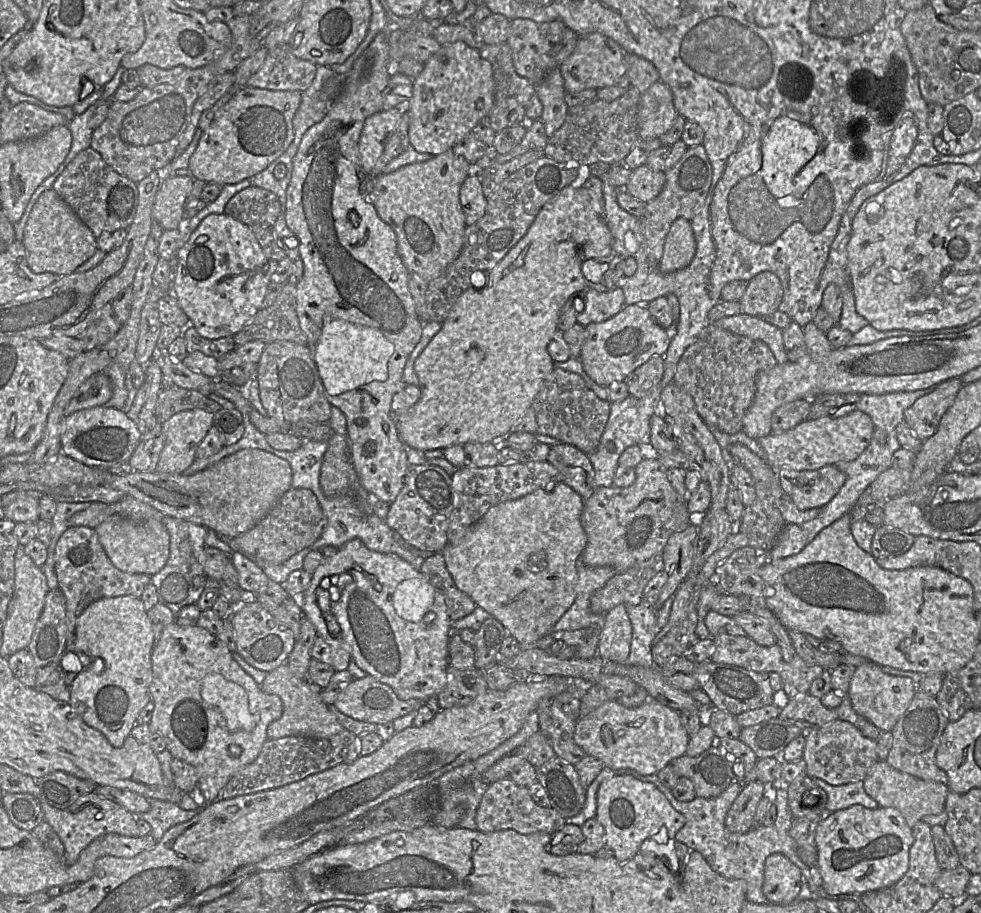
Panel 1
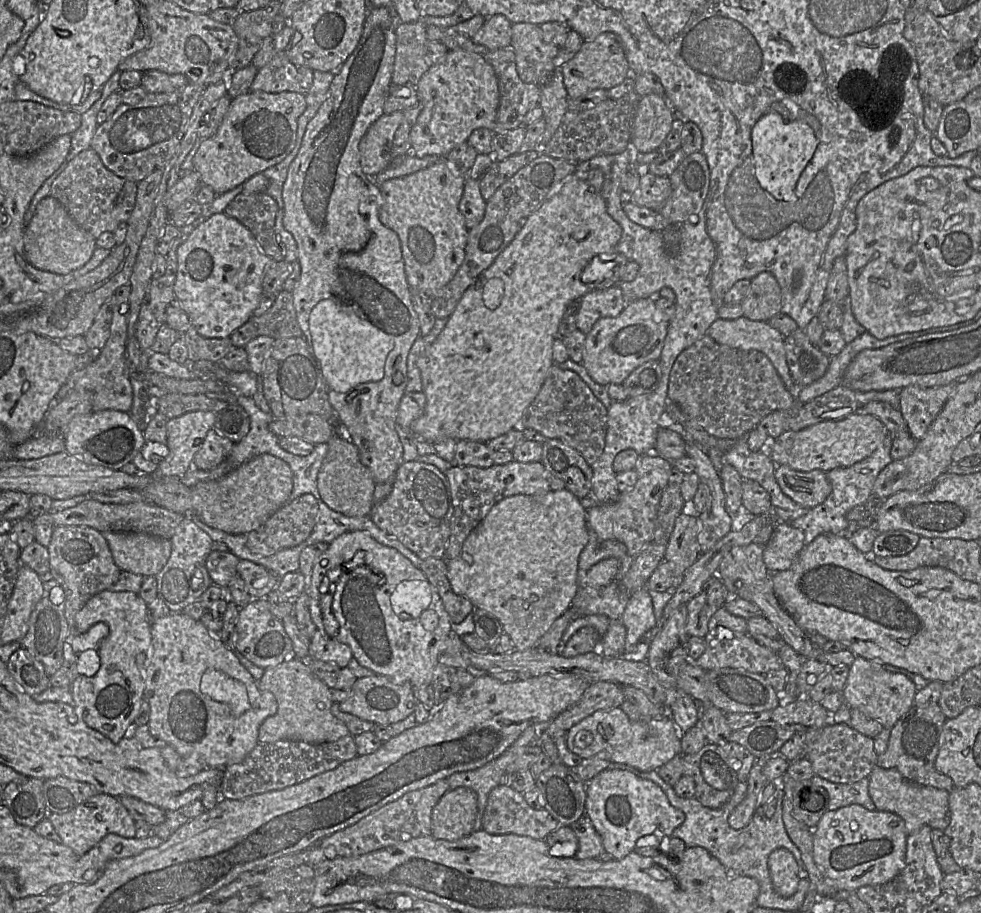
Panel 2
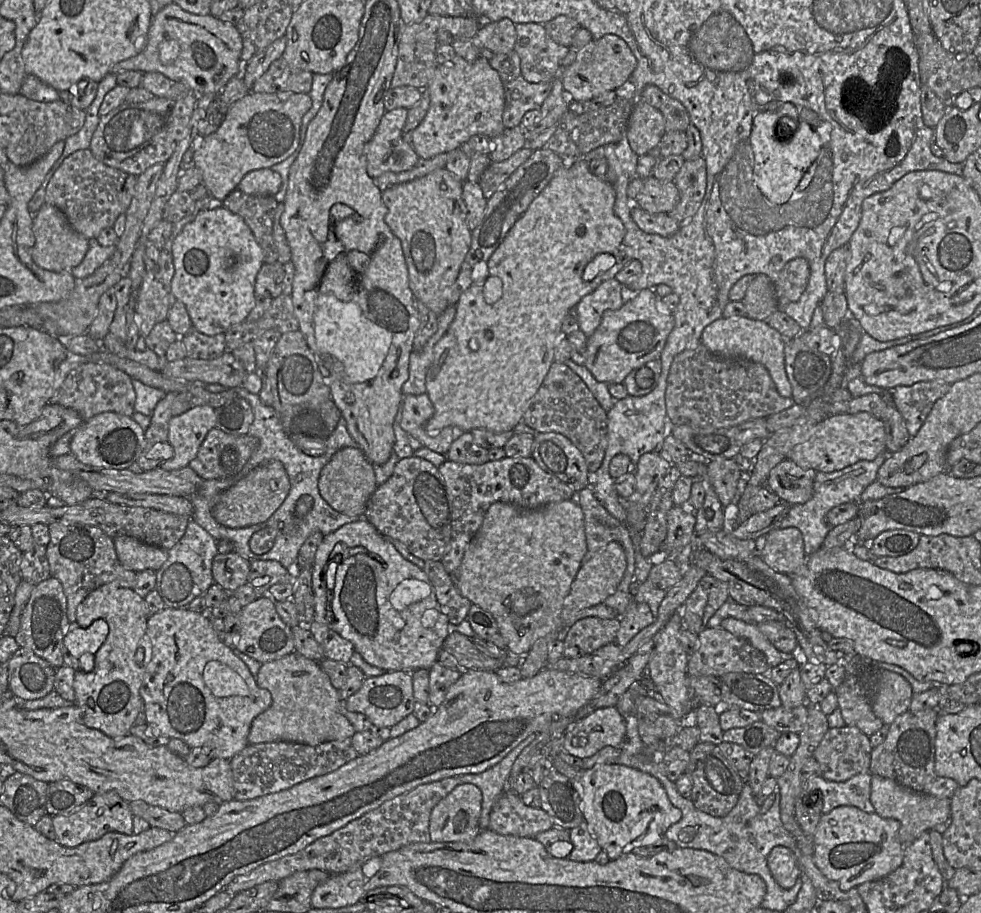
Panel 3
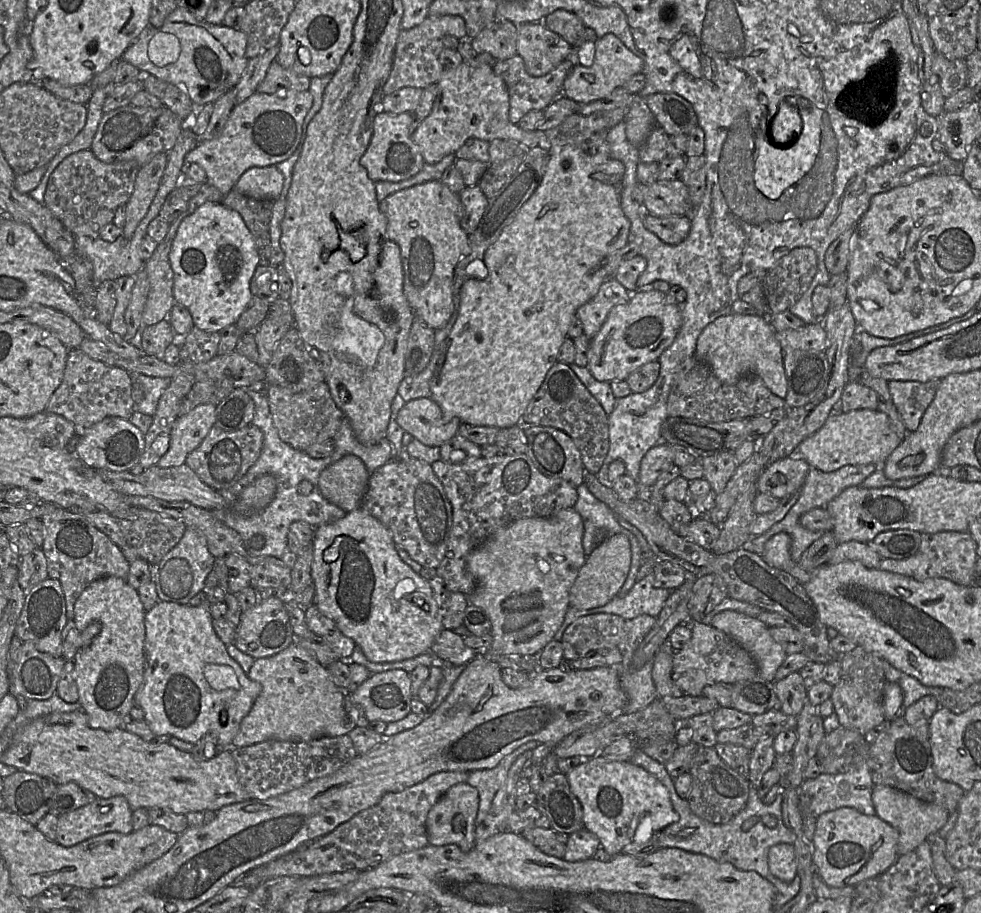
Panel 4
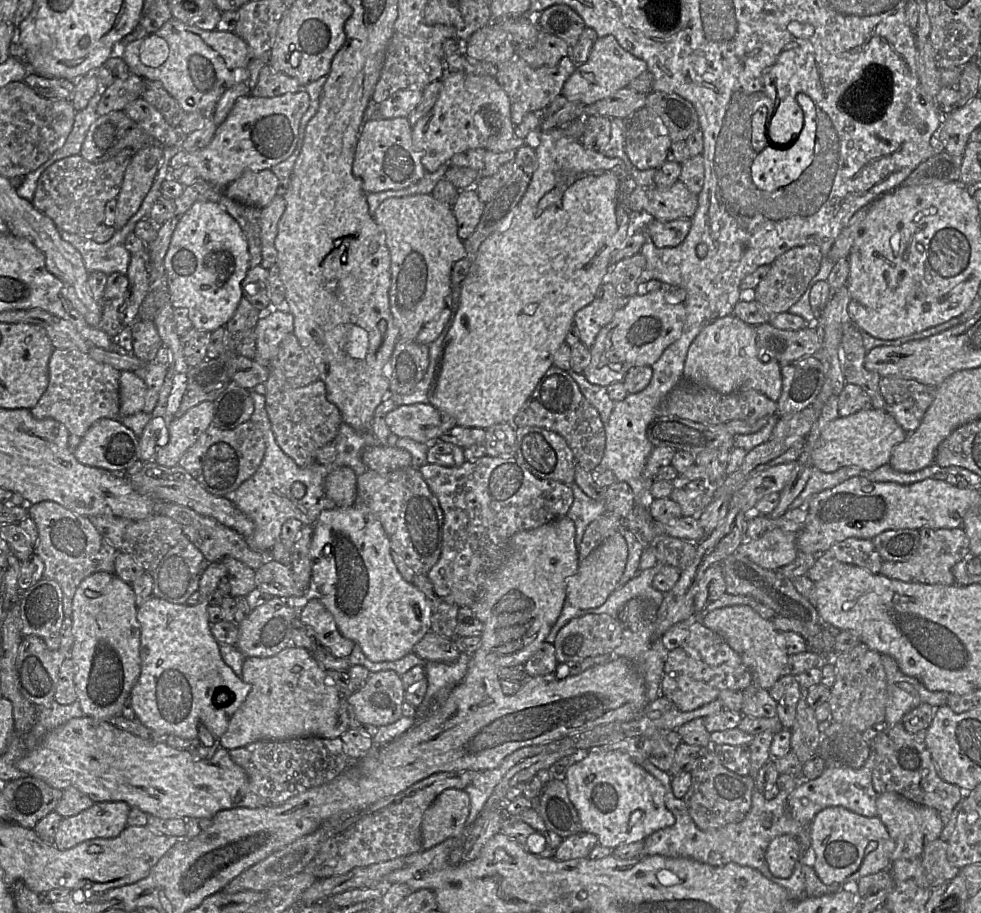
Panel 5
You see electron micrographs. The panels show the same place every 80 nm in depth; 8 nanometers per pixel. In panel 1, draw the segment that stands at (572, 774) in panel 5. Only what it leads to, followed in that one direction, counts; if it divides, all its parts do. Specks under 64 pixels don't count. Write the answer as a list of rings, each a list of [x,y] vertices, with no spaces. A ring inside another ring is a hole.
[[[615,775],[601,783],[597,793],[596,819],[605,829],[605,846],[613,849],[615,858],[626,862],[636,854],[654,854],[678,874],[680,861],[675,850],[676,833],[684,826],[685,816],[650,782],[631,775]]]

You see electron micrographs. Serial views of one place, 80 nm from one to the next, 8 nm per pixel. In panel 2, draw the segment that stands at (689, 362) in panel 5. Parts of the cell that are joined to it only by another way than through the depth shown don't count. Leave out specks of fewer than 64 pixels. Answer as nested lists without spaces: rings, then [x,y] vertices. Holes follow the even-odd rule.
[[[745,316],[737,319],[715,320],[707,331],[717,343],[740,350],[764,353],[782,379],[786,389],[795,397],[796,387],[789,372],[785,337],[765,321],[753,321]]]

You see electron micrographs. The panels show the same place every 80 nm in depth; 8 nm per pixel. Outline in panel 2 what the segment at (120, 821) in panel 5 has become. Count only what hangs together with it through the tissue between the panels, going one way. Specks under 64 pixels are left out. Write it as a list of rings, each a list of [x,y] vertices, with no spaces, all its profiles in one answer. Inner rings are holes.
[[[96,793],[74,809],[63,814],[47,812],[47,816],[58,833],[61,843],[70,847],[75,854],[83,855],[104,836],[115,833],[125,838],[136,836],[135,820],[120,800],[106,793]]]

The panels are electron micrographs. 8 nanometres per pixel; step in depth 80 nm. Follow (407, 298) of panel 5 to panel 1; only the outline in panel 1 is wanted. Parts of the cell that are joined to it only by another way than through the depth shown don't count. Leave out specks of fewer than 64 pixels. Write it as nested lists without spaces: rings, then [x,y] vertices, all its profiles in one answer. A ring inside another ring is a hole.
[[[451,149],[427,161],[408,164],[391,173],[378,174],[369,181],[368,198],[378,216],[396,233],[398,253],[409,273],[416,273],[429,282],[439,277],[459,256],[466,230],[460,188],[471,172],[471,165],[462,156],[455,156]]]

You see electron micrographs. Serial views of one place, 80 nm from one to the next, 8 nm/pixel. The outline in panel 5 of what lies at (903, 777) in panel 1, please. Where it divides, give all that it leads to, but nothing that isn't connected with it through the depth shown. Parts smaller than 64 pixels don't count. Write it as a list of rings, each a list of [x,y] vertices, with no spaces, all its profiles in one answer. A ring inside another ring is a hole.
[[[894,792],[878,794],[876,807],[877,816],[885,825],[895,843],[894,851],[891,854],[891,863],[898,859],[921,857],[924,847],[931,841],[939,838],[944,827],[935,809],[915,804]]]

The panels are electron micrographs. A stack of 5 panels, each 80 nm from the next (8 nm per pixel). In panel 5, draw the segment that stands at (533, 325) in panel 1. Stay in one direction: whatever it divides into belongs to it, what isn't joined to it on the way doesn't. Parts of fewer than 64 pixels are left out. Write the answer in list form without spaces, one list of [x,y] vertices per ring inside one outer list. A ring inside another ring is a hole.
[[[540,130],[527,145],[535,149],[538,166],[531,182],[514,210],[512,217],[499,231],[492,233],[478,249],[475,261],[461,283],[460,307],[443,343],[442,362],[439,362],[429,389],[429,403],[441,412],[456,419],[457,425],[487,429],[500,423],[512,424],[515,416],[531,396],[540,379],[553,365],[555,353],[565,342],[566,335],[574,323],[577,311],[590,304],[598,289],[608,279],[613,253],[622,247],[632,233],[630,210],[626,198],[627,167],[620,158],[609,158],[597,151],[589,150],[579,140],[562,137],[555,139],[548,131]]]

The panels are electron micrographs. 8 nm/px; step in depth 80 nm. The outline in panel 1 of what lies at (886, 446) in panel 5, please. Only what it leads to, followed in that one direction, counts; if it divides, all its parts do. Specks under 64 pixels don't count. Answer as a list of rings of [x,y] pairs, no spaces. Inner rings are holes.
[[[856,409],[837,418],[805,420],[791,430],[781,434],[771,433],[757,441],[767,455],[768,464],[775,470],[817,470],[841,461],[855,460],[868,446],[873,431],[874,424],[870,416]]]

